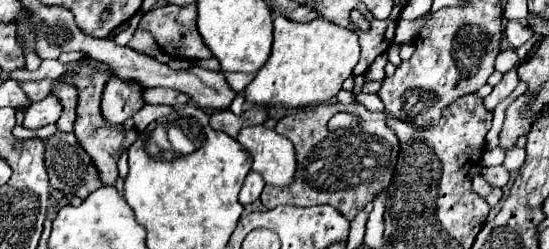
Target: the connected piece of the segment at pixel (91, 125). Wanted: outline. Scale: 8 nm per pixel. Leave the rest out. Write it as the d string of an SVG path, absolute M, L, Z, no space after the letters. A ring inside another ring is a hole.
M79 60L73 68L67 70L67 78L69 84L77 88L77 120L75 120L75 136L81 142L81 146L85 148L85 152L89 152L89 156L93 156L93 162L97 164L99 172L101 172L101 180L105 180L105 186L113 186L117 180L117 160L119 154L123 150L123 130L119 126L109 126L107 122L103 122L101 116L101 90L105 86L105 82L109 80L109 72L101 72L95 70L91 64L87 64L85 60Z

